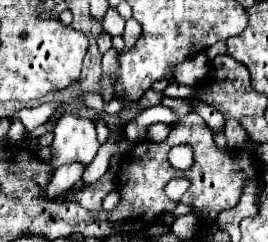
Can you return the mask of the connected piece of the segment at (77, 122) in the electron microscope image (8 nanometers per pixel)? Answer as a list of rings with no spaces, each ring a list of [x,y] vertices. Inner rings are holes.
[[[64,113],[56,121],[52,147],[54,147],[54,159],[52,159],[54,169],[72,161],[88,165],[100,147],[96,139],[94,121],[74,113]]]

